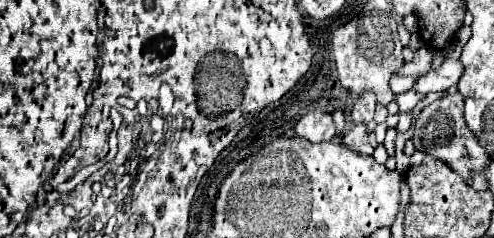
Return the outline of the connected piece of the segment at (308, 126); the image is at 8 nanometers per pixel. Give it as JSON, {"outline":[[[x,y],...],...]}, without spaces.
{"outline":[[[313,111],[297,123],[295,133],[311,143],[323,143],[323,141],[331,141],[337,135],[337,129],[329,113]]]}

